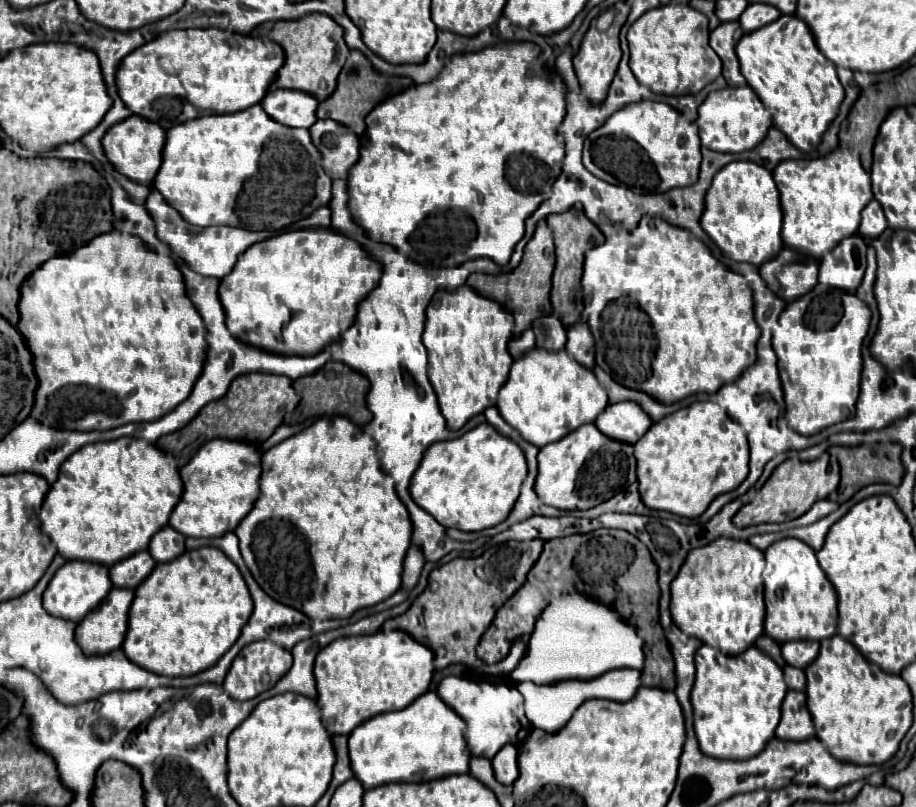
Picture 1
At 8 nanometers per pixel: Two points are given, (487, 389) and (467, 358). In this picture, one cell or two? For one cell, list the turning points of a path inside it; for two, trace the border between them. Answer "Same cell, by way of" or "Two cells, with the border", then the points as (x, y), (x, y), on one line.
Same cell, by way of (478, 368)

